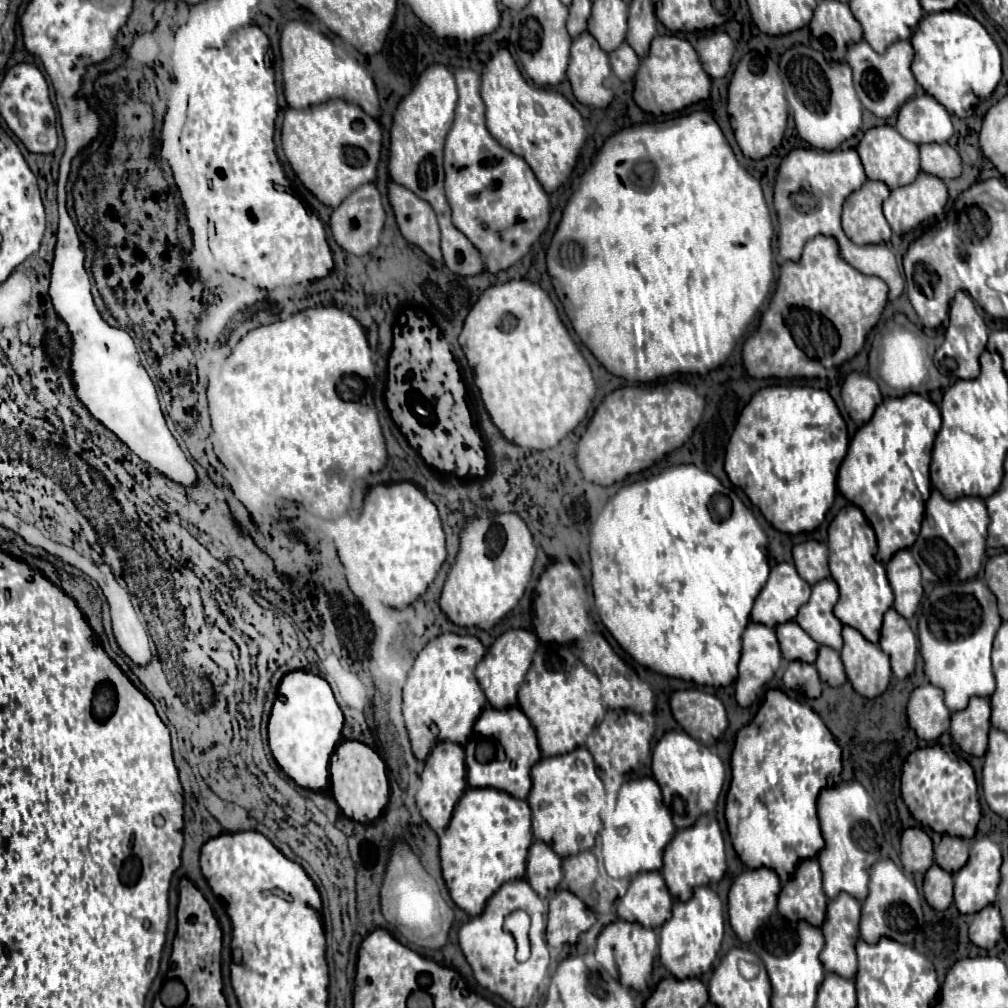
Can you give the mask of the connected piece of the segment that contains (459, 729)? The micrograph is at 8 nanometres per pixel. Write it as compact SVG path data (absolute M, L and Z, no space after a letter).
M442 634L430 640L418 654L404 686L402 712L414 756L420 762L430 756L438 742L466 744L472 734L472 724L476 724L476 716L480 716L486 706L484 690L474 676L476 664L484 658L484 652L486 648L474 636Z

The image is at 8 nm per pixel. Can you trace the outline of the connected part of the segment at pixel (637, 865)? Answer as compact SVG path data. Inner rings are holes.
M652 778L626 782L620 788L614 818L598 838L606 872L612 878L620 880L632 878L640 872L660 870L660 860L664 858L664 844L668 844L674 834L676 828L672 824L670 812L664 808L660 786Z

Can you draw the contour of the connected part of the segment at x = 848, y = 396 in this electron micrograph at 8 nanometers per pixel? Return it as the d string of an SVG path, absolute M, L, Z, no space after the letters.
M852 372L844 380L842 400L844 400L844 408L850 414L850 418L858 426L862 426L872 418L876 406L882 402L882 394L878 390L878 384L872 378Z

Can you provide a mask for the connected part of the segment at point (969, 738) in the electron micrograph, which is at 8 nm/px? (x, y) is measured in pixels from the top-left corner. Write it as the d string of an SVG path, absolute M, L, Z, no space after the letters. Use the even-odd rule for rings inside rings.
M972 698L968 708L952 714L950 734L954 742L970 756L982 758L988 752L990 732L990 702L988 698Z

